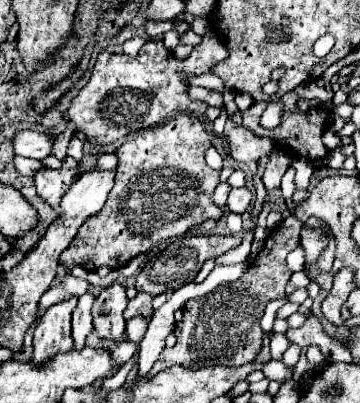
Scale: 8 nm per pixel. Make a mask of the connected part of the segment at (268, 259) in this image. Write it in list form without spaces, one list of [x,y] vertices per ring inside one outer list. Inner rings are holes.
[[[294,215],[286,217],[266,239],[262,251],[256,255],[254,263],[246,269],[246,273],[228,287],[216,287],[210,295],[190,299],[182,313],[184,319],[176,323],[174,335],[176,345],[172,349],[164,349],[154,363],[154,367],[148,373],[148,379],[156,373],[172,367],[172,365],[184,365],[184,367],[206,367],[206,365],[228,365],[238,367],[244,363],[252,363],[258,357],[264,331],[260,327],[260,319],[264,315],[266,303],[272,299],[286,297],[284,287],[292,275],[292,271],[286,267],[286,255],[298,247],[301,232],[307,228],[318,228],[322,221],[311,217],[303,224]]]

